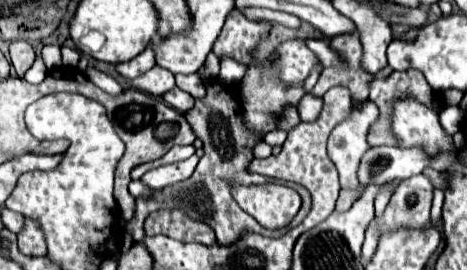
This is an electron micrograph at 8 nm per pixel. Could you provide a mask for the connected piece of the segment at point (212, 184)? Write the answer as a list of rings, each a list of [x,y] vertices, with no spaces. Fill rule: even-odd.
[[[206,79],[204,85],[206,85],[206,95],[202,99],[196,99],[194,107],[184,113],[184,117],[190,123],[190,127],[194,129],[196,137],[204,143],[204,155],[190,179],[180,181],[176,185],[162,187],[162,189],[154,189],[150,197],[136,197],[134,217],[126,223],[126,231],[132,233],[134,241],[144,239],[142,237],[144,235],[144,227],[142,227],[144,219],[152,211],[158,211],[162,207],[170,207],[170,209],[178,207],[180,211],[186,211],[186,215],[190,215],[190,219],[204,221],[206,225],[210,225],[214,229],[220,245],[234,243],[234,239],[238,239],[238,235],[242,235],[242,231],[254,231],[258,235],[280,235],[282,231],[286,231],[284,227],[278,231],[260,227],[258,221],[254,221],[254,217],[250,217],[246,211],[242,211],[238,207],[238,203],[232,199],[230,181],[238,181],[242,185],[272,183],[270,177],[246,171],[246,167],[254,159],[254,153],[252,153],[254,145],[262,139],[262,135],[254,135],[254,131],[250,131],[250,127],[246,127],[246,123],[242,123],[244,109],[240,103],[236,83],[224,85],[218,79]]]

